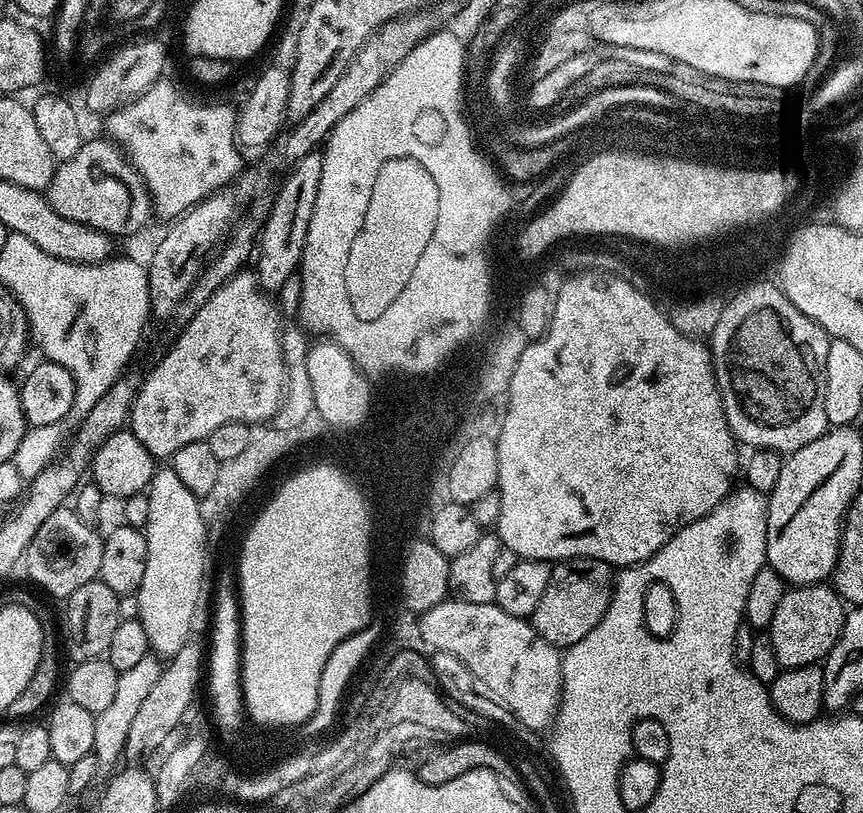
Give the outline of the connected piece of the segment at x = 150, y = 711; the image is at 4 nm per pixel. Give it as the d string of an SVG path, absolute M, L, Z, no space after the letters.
M189 642L161 667L158 682L154 682L150 694L146 694L142 706L138 706L138 714L130 722L130 734L126 734L123 753L125 757L132 759L129 761L139 761L136 760L139 756L144 756L147 752L152 752L167 742L168 735L179 726L180 719L187 714L188 707L196 696L196 687L199 684L201 687L202 669L205 664L205 649L203 647L200 649L195 642Z

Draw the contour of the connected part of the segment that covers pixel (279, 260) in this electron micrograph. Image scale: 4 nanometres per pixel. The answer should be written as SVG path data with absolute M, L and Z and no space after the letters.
M323 151L308 152L306 158L296 161L291 165L288 177L284 180L284 185L276 192L276 197L271 197L268 216L264 219L258 237L258 251L254 256L254 271L256 280L260 287L269 294L277 294L288 284L288 279L297 275L300 267L300 259L306 246L306 234L310 230L310 218L314 218L314 202L318 198L318 190L322 182L322 158Z

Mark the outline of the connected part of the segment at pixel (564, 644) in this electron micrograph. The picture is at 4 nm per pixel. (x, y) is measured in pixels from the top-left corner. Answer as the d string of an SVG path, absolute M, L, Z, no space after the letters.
M561 560L552 564L550 582L538 606L532 612L530 623L537 634L554 647L567 650L574 642L586 638L606 614L612 597L613 565L601 560Z

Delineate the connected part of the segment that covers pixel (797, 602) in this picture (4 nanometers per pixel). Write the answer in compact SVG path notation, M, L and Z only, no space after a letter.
M824 582L789 587L782 602L778 602L778 610L774 610L774 618L766 630L781 669L820 664L838 642L845 615L845 601L840 599L835 587Z

